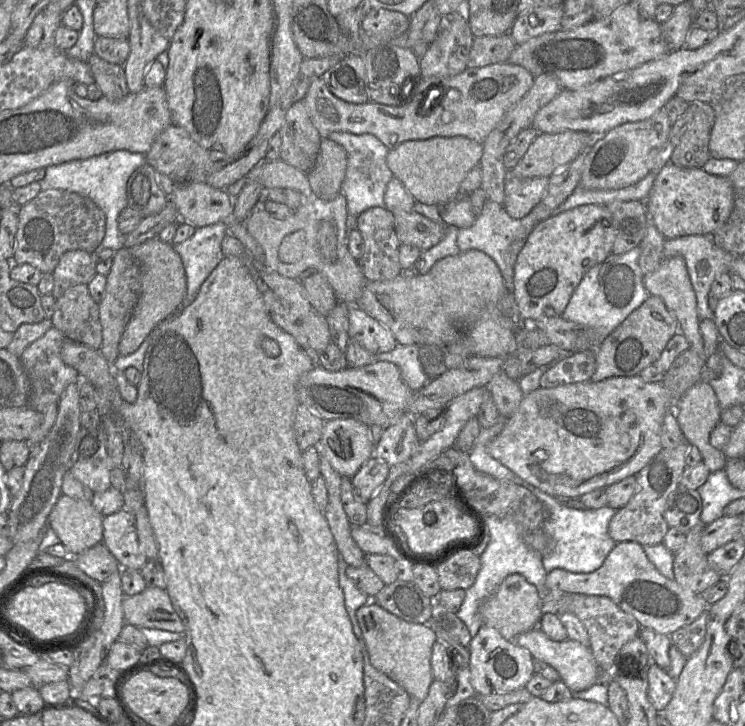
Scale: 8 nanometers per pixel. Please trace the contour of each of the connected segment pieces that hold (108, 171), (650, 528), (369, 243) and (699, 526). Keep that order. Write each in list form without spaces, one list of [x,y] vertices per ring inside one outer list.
[[[116,150],[86,159],[67,161],[45,168],[45,176],[39,181],[41,190],[60,189],[90,198],[106,216],[105,236],[95,251],[109,248],[114,252],[124,247],[127,236],[118,228],[118,217],[128,207],[127,182],[132,173],[147,163],[146,155],[128,150]]]
[[[684,440],[675,448],[662,448],[651,461],[642,468],[634,477],[637,489],[627,505],[619,510],[611,519],[608,526],[608,534],[616,543],[633,541],[642,546],[662,543],[663,537],[668,530],[664,520],[663,511],[666,501],[678,488],[679,480],[684,469],[686,455],[690,444]]]
[[[371,207],[355,218],[355,227],[363,239],[363,252],[359,266],[367,281],[385,281],[403,273],[399,262],[400,242],[396,235],[394,215],[385,207]]]
[[[699,521],[687,533],[683,547],[673,554],[673,579],[694,593],[701,593],[723,578],[709,566],[707,554],[701,547],[705,527],[706,524]]]

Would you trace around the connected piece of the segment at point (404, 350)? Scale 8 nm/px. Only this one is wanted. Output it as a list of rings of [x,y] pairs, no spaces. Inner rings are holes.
[[[396,344],[389,352],[376,355],[374,359],[395,364],[402,375],[403,380],[412,391],[423,388],[429,378],[423,370],[419,359],[419,346]]]

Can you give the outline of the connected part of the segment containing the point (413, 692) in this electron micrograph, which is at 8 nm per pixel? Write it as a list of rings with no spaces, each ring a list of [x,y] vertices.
[[[378,604],[362,606],[357,610],[356,617],[372,665],[402,686],[411,698],[423,701],[434,681],[431,670],[431,655],[433,645],[437,641],[436,632],[429,624],[407,622]]]

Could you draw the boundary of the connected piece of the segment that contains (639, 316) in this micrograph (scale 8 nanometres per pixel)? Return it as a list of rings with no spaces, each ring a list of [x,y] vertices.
[[[649,295],[641,306],[611,332],[595,349],[596,369],[589,381],[602,381],[615,376],[634,376],[653,364],[665,349],[669,340],[679,332],[675,316],[668,310],[663,299]]]

